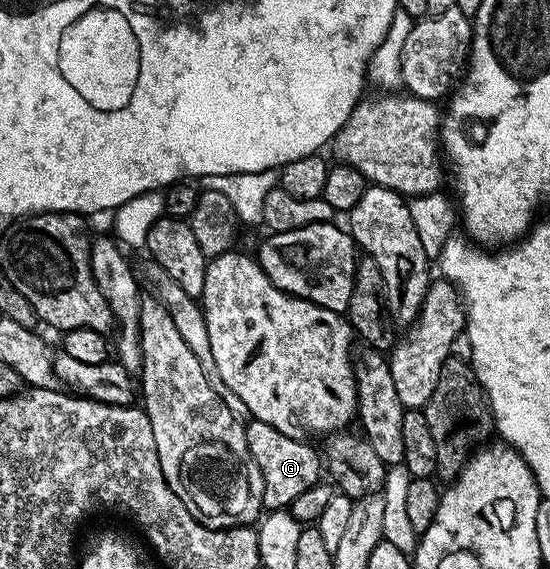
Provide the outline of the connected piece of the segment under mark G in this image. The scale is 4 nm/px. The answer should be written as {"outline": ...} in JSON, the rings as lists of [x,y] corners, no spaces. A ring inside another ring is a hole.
{"outline":[[[254,420],[248,421],[245,429],[247,447],[263,477],[263,504],[268,511],[290,507],[291,502],[297,500],[297,496],[320,485],[321,458],[318,453],[315,455],[313,447],[306,446],[306,441],[285,436],[277,432],[277,428]]]}

